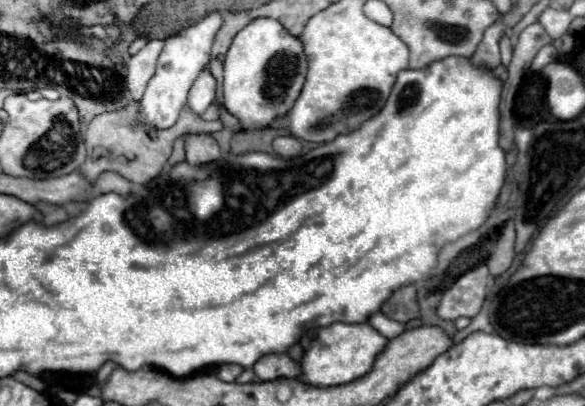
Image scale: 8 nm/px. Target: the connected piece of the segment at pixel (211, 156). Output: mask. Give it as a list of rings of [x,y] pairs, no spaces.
[[[193,133],[193,135],[185,135],[183,139],[185,139],[187,161],[191,165],[203,165],[219,157],[219,145],[211,135]]]

